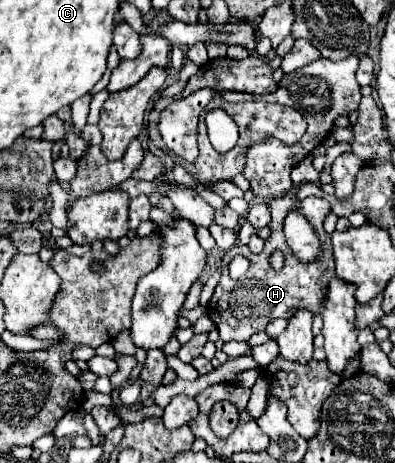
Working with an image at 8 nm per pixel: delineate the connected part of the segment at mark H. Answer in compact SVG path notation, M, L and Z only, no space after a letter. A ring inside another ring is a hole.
M286 194L282 198L274 198L268 206L272 212L272 234L266 238L266 246L262 254L254 256L252 252L244 250L244 246L234 246L226 252L222 258L222 280L214 290L214 296L210 298L208 304L208 316L216 324L220 340L222 342L232 342L232 340L248 340L256 332L264 332L266 324L274 318L292 318L298 310L306 308L312 310L314 314L322 308L322 302L326 300L326 286L334 274L334 256L332 256L332 242L330 234L324 232L322 222L330 214L330 204L324 198L318 196L308 196L306 200L300 202L302 214L314 224L316 232L320 234L322 240L322 260L314 264L298 264L298 260L292 260L290 248L286 248L286 240L282 236L282 216L286 216L286 210L292 208L292 194ZM280 250L284 254L284 266L280 272L272 272L270 268L270 256L272 252ZM234 256L246 256L250 260L250 270L244 280L232 280L228 276L228 264Z

